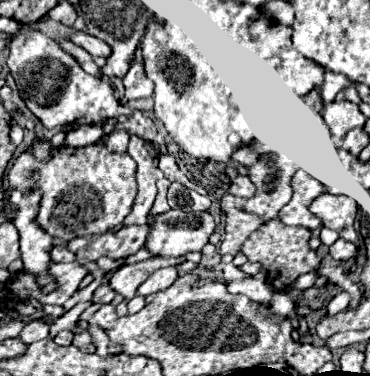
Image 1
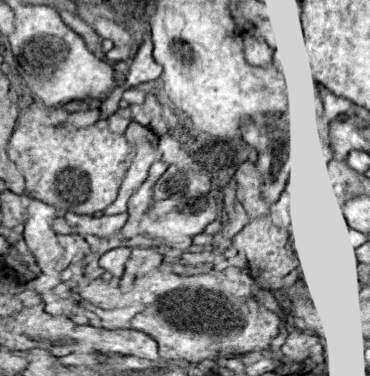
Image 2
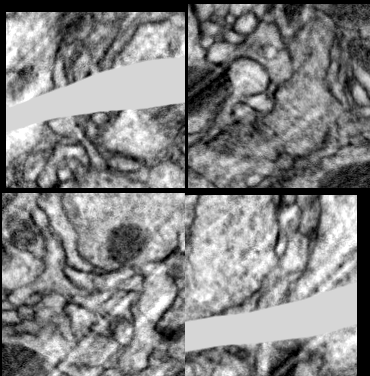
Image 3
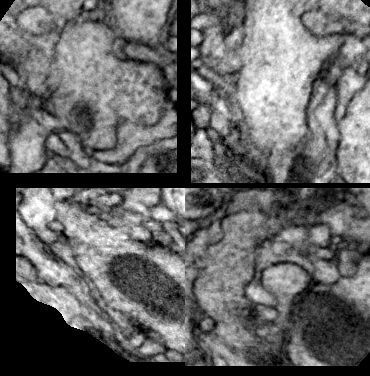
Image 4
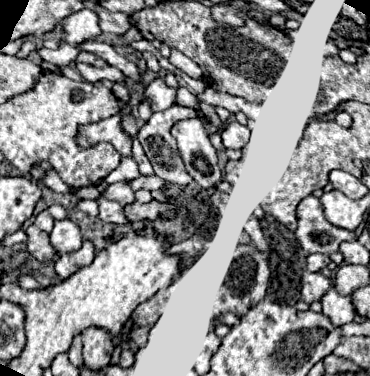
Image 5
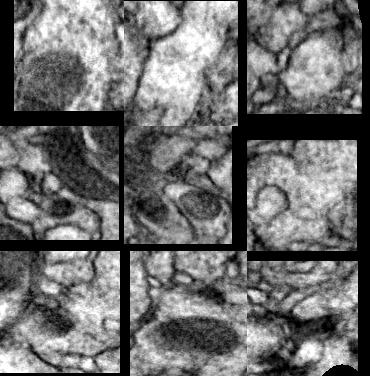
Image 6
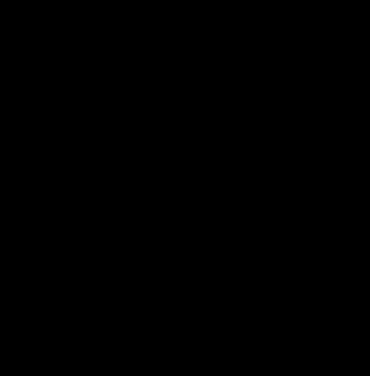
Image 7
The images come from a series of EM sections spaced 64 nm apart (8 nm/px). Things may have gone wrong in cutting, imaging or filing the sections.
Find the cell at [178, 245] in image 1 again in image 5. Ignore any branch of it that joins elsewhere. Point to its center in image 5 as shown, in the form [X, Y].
[200, 155]

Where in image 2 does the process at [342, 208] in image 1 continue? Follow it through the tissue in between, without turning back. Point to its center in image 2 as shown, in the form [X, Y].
[365, 214]

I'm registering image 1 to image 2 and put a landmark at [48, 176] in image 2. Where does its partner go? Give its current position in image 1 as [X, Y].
[50, 201]

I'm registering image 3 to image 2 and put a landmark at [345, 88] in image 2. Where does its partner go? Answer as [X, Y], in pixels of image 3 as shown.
[230, 297]

